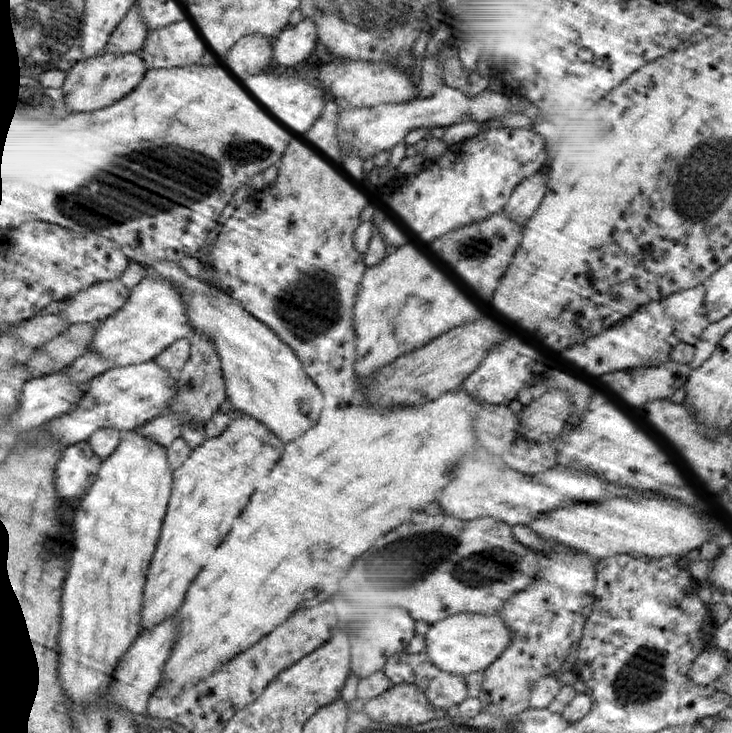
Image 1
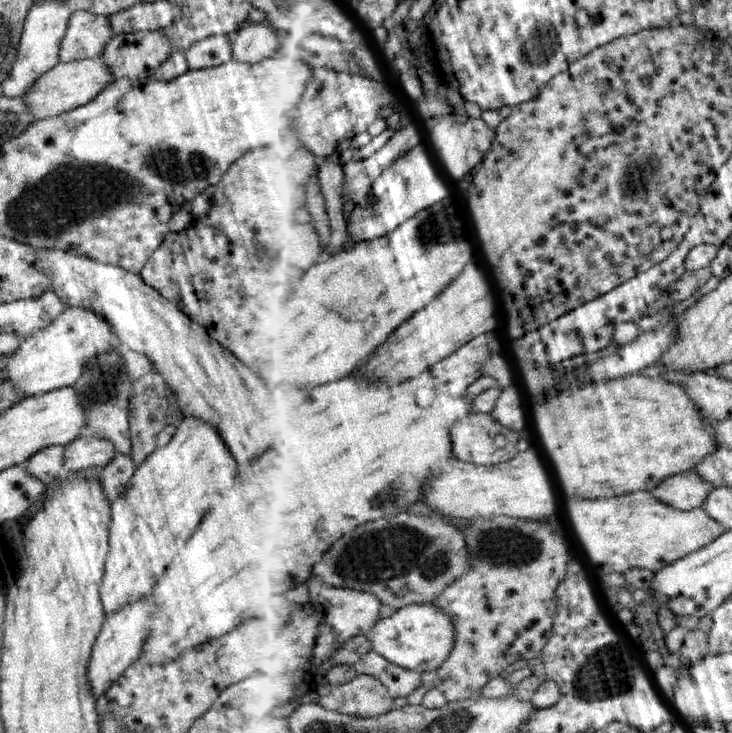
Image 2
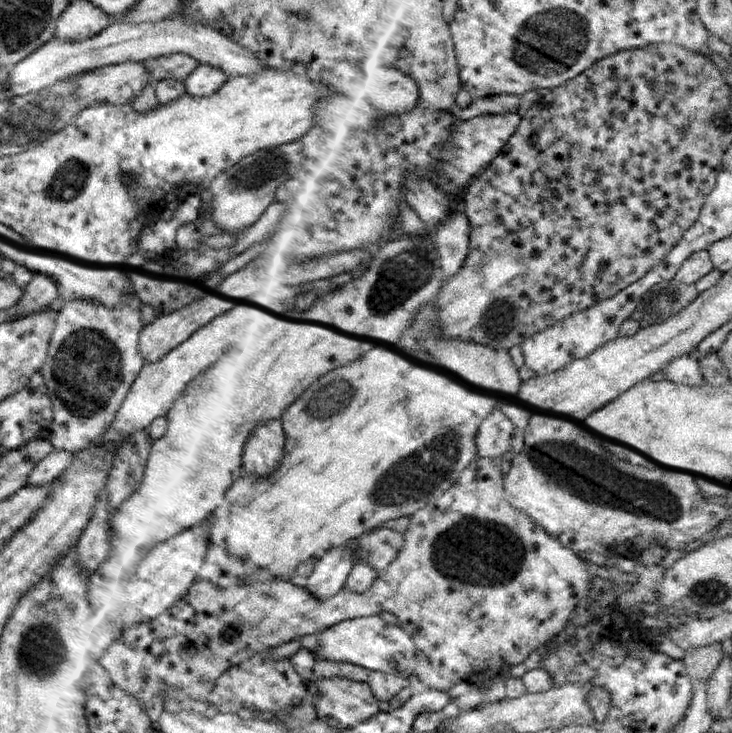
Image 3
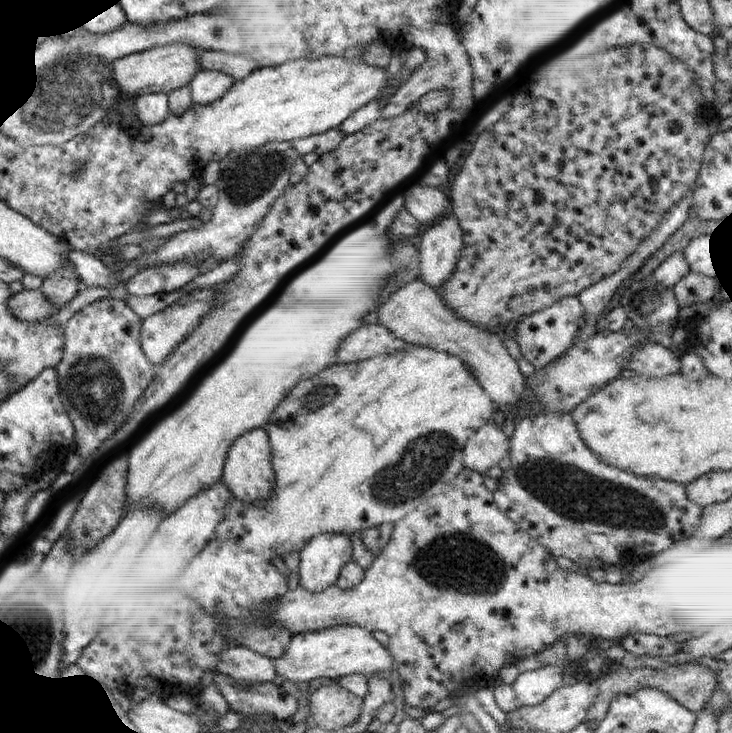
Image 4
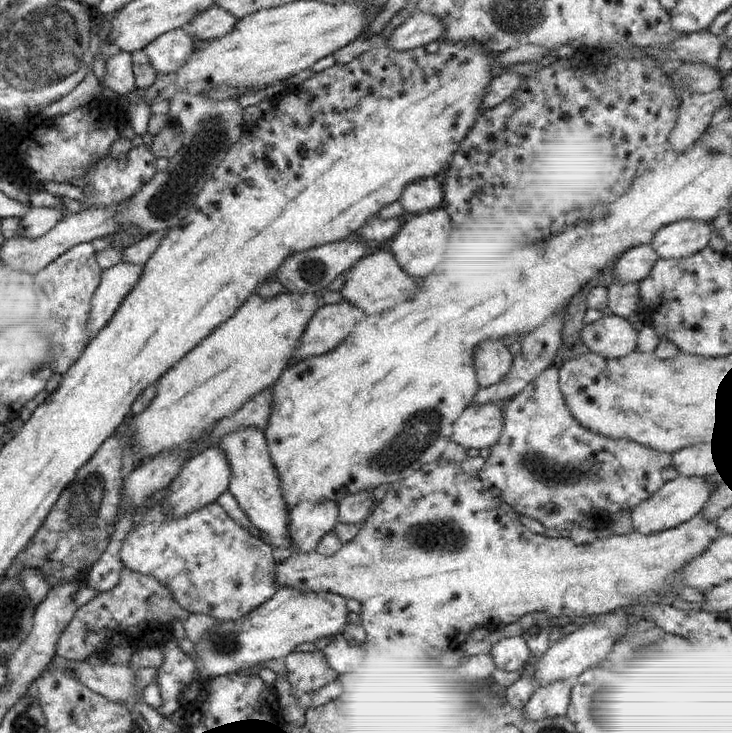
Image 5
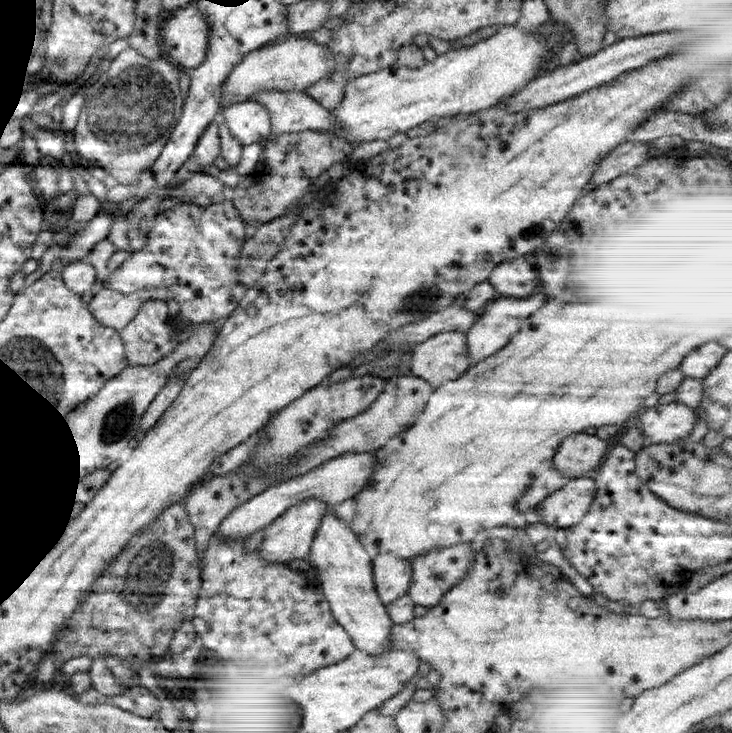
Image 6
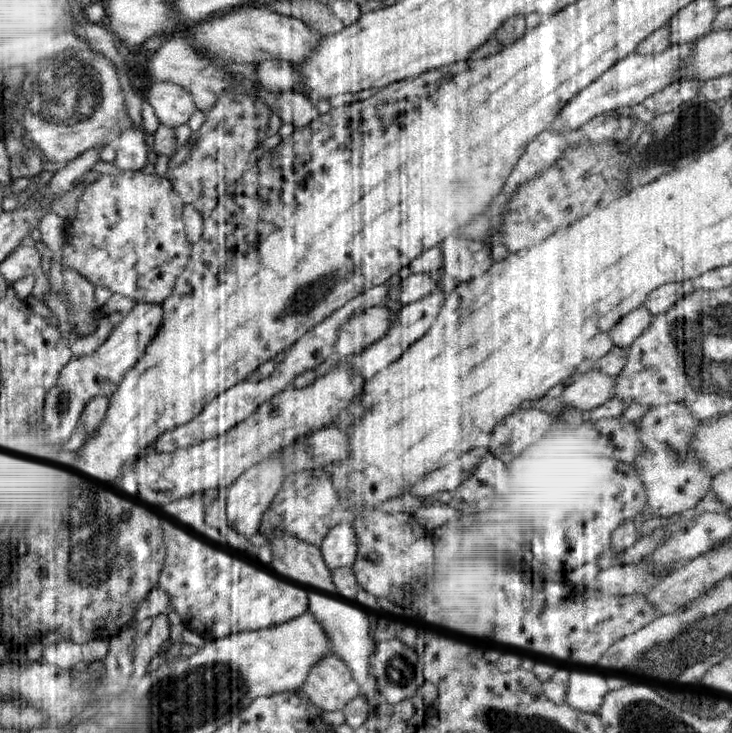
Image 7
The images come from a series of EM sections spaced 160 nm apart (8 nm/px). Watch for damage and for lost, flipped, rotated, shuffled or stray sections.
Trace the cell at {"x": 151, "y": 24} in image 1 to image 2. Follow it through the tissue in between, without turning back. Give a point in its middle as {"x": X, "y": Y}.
{"x": 146, "y": 16}

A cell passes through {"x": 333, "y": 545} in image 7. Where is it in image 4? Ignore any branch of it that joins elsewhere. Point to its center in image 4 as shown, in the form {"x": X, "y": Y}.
{"x": 321, "y": 560}

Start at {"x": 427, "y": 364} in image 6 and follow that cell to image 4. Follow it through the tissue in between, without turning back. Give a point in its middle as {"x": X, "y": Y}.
{"x": 417, "y": 314}

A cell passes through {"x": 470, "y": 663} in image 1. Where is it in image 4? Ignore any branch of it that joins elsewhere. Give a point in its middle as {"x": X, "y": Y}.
{"x": 333, "y": 653}

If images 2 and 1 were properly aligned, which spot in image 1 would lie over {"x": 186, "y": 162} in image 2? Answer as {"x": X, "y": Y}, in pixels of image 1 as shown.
{"x": 236, "y": 149}

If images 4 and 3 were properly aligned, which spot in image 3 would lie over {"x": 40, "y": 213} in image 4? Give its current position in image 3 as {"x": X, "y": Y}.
{"x": 26, "y": 228}

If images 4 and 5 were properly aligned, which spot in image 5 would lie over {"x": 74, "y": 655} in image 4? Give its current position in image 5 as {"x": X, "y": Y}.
{"x": 60, "y": 632}

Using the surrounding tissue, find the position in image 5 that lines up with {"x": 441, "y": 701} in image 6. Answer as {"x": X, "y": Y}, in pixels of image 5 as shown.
{"x": 372, "y": 629}

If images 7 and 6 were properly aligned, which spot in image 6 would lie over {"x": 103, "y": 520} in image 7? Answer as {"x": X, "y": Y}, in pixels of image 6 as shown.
{"x": 148, "y": 558}

